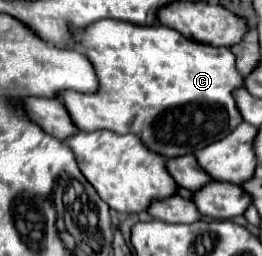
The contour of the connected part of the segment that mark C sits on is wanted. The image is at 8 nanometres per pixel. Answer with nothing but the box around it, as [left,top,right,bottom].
[58,19,242,159]

